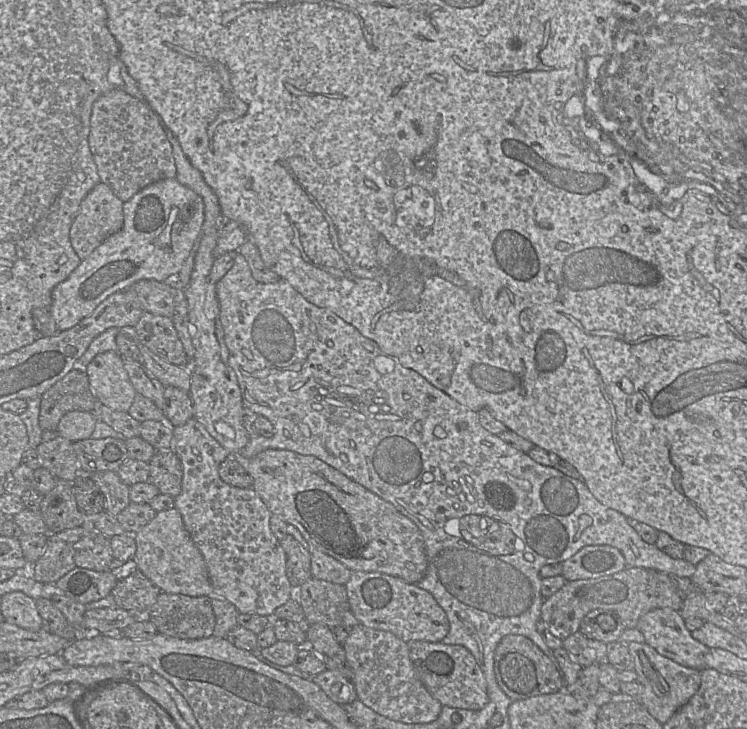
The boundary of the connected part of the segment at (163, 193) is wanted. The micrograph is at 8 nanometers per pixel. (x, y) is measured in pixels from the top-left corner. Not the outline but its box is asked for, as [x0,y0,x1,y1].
[50,178,205,332]

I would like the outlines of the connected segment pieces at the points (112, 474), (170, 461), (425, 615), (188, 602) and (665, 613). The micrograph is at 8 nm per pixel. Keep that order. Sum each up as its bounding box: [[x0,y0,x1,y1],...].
[[90,471,131,517],[150,449,183,498],[345,572,449,642],[145,593,216,639],[636,608,709,671]]

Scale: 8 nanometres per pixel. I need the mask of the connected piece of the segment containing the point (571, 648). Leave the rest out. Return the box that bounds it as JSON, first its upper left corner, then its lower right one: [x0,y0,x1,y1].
[562,631,607,667]

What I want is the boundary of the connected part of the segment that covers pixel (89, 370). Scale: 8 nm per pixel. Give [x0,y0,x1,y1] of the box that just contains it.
[85,351,137,412]

